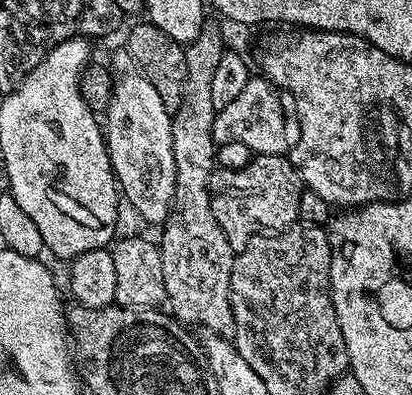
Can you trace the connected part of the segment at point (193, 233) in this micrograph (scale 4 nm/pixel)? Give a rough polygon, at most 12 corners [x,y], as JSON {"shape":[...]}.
{"shape":[[211,27],[185,49],[171,118],[177,169],[162,226],[172,314],[220,335],[235,320],[213,202]]}

